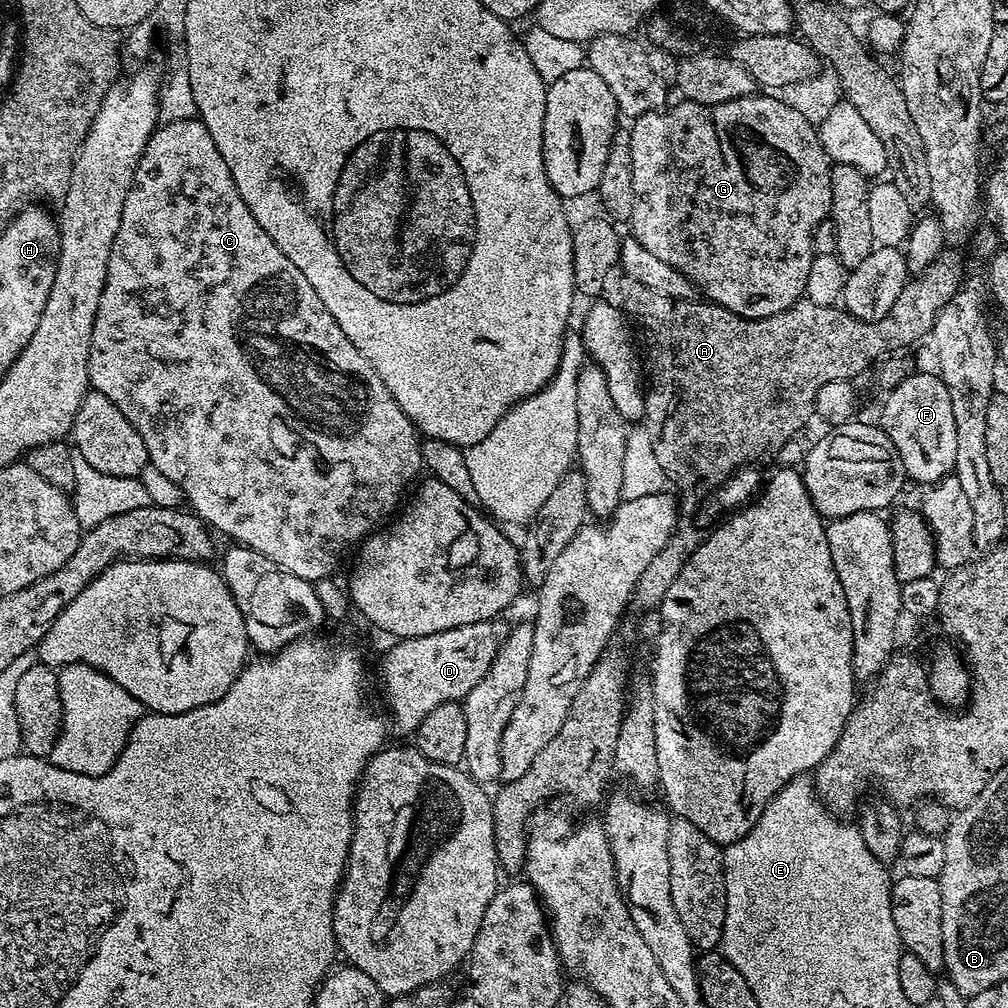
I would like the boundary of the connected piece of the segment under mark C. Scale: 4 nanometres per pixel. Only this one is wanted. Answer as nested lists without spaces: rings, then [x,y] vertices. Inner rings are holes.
[[[198,118],[169,120],[161,123],[153,132],[152,137],[148,139],[146,150],[140,155],[140,161],[136,167],[136,179],[122,206],[118,234],[112,243],[110,262],[106,266],[106,282],[102,290],[102,298],[98,302],[98,314],[94,318],[93,338],[89,354],[89,382],[95,391],[106,394],[106,398],[110,398],[110,402],[114,402],[114,406],[118,406],[118,410],[122,410],[122,414],[126,414],[126,418],[132,423],[134,430],[138,430],[138,434],[142,434],[142,442],[146,442],[148,463],[153,464],[158,470],[162,470],[162,474],[166,474],[166,478],[178,482],[187,507],[195,512],[208,525],[209,529],[215,530],[217,533],[220,531],[224,536],[233,536],[236,539],[233,541],[237,545],[252,548],[258,554],[273,560],[282,570],[303,580],[319,582],[319,580],[326,579],[339,566],[340,559],[347,554],[348,548],[355,549],[373,529],[383,525],[397,511],[404,487],[419,472],[422,472],[420,463],[421,437],[418,435],[416,427],[412,425],[412,420],[406,418],[406,414],[400,409],[398,402],[394,402],[394,398],[390,394],[390,390],[386,390],[382,378],[378,378],[378,374],[374,374],[374,366],[370,366],[370,362],[366,362],[366,358],[362,358],[362,354],[358,354],[358,350],[354,350],[354,342],[350,342],[350,338],[346,338],[346,334],[342,334],[342,326],[338,326],[338,322],[334,322],[330,310],[326,310],[326,306],[322,306],[322,298],[318,298],[318,294],[314,294],[314,286],[310,286],[310,282],[306,282],[306,274],[302,274],[302,270],[298,270],[298,266],[294,266],[294,262],[290,262],[290,258],[286,258],[286,254],[282,254],[282,250],[278,250],[278,246],[272,241],[270,234],[266,234],[266,230],[262,230],[262,226],[258,226],[258,218],[254,218],[254,214],[250,214],[250,206],[246,206],[246,202],[242,202],[242,194],[238,194],[238,186],[234,186],[230,166],[226,166],[222,154],[218,154],[218,146],[214,146],[214,138],[210,138],[210,130],[206,130],[206,126]]]

